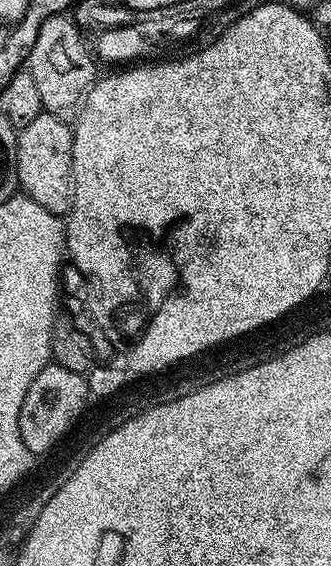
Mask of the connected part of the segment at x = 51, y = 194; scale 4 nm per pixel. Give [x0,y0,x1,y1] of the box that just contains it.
[16,111,73,217]

